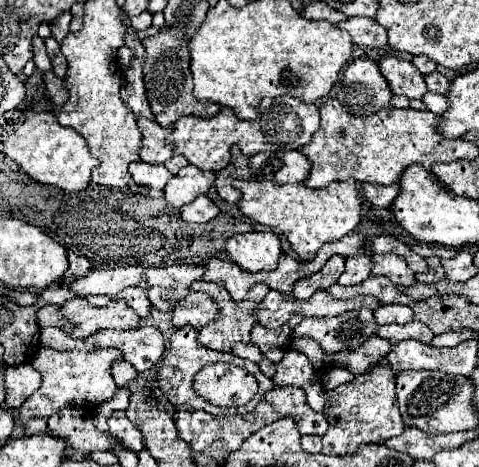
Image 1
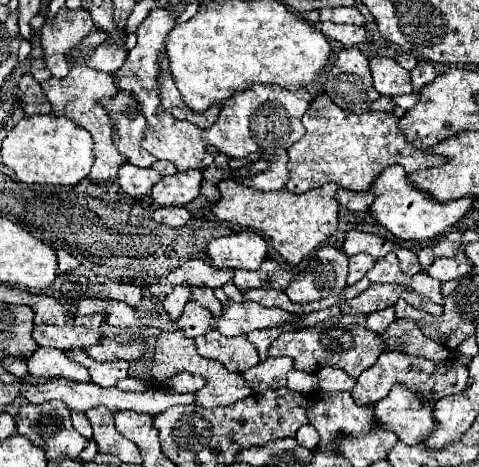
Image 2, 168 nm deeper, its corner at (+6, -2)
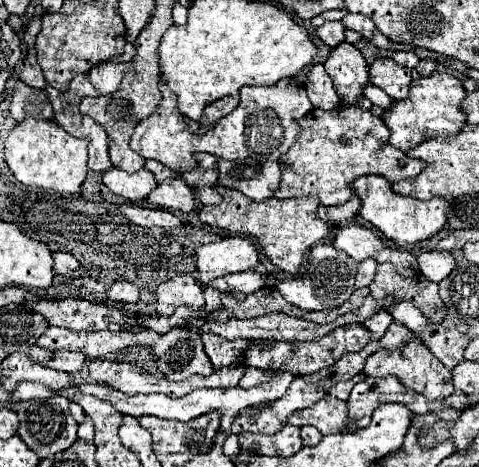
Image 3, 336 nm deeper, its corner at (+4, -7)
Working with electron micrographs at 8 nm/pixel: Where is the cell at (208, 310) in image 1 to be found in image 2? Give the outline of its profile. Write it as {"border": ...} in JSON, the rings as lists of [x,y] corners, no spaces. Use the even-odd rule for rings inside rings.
{"border":[[[184,296],[184,298],[164,298],[164,310],[170,314],[170,318],[176,320],[176,318],[180,318],[186,302],[188,302],[188,296]]]}

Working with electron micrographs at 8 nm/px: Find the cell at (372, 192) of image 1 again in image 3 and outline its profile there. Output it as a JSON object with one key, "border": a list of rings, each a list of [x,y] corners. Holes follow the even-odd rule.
{"border":[[[352,197],[348,199],[346,203],[342,205],[334,205],[334,207],[318,207],[318,217],[326,223],[340,223],[340,221],[346,221],[346,219],[352,219],[356,213],[360,211],[360,199]]]}

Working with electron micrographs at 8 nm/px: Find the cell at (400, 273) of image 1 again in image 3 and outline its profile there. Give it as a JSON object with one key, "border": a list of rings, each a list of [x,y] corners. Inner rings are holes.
{"border":[[[380,263],[374,281],[370,283],[370,295],[376,301],[392,297],[394,305],[400,301],[412,301],[432,323],[442,323],[446,307],[438,297],[438,285],[426,277],[402,277],[390,263]]]}

